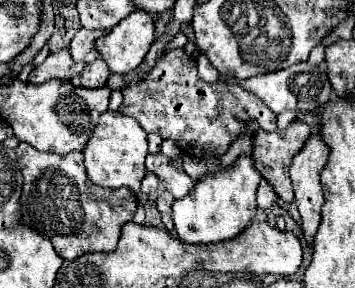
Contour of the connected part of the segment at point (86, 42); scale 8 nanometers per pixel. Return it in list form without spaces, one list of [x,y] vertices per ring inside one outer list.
[[[80,28],[80,30],[76,32],[76,36],[72,38],[72,44],[70,44],[72,60],[74,60],[74,62],[92,62],[92,60],[96,60],[100,54],[96,52],[94,42],[96,42],[102,34],[104,34],[104,32],[100,32],[100,30]]]

